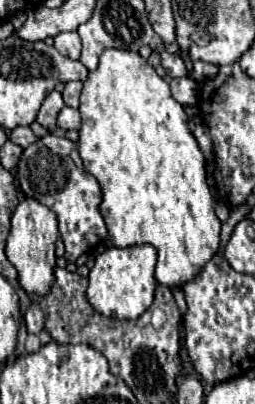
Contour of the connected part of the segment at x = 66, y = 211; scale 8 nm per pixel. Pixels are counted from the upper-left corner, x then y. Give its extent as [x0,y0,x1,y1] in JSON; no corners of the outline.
[17,133,107,263]

